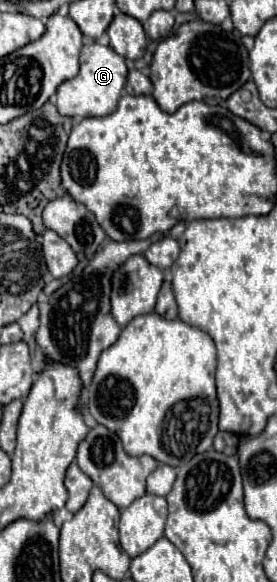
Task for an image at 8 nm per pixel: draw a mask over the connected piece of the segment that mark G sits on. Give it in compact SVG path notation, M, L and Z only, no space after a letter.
M88 42L82 46L82 52L80 52L78 76L60 84L56 92L56 108L62 116L70 116L70 118L90 118L90 116L112 114L118 106L118 100L124 94L126 78L128 78L128 66L120 54L116 54L110 46Z

